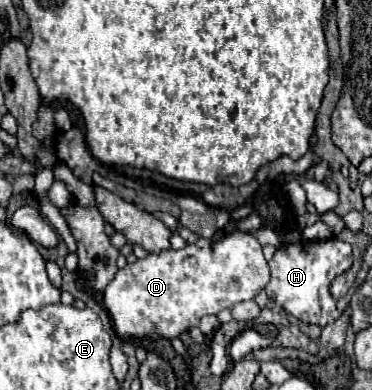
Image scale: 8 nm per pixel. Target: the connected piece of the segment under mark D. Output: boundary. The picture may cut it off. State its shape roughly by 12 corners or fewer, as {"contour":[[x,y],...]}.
{"contour":[[254,234],[118,270],[120,338],[176,338],[270,280]]}

